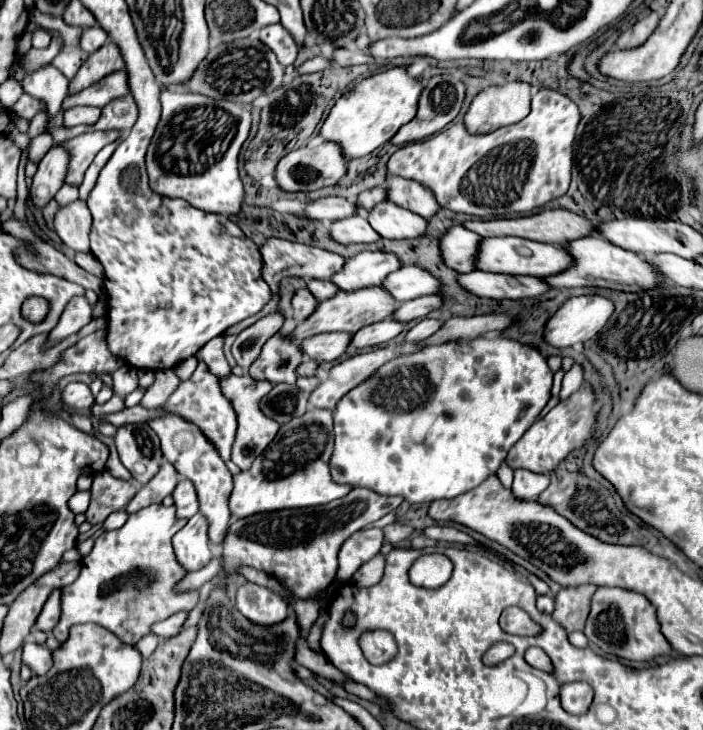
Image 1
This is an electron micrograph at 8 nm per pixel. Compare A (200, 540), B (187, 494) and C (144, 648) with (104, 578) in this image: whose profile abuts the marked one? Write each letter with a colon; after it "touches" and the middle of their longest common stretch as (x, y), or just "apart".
A: touches (174, 549)
B: touches (177, 514)
C: touches (142, 637)

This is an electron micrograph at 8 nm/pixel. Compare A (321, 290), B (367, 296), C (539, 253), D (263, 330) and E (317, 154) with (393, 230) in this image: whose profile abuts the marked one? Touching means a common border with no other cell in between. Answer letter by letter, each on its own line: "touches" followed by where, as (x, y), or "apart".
A: apart
B: apart
C: apart
D: apart
E: apart

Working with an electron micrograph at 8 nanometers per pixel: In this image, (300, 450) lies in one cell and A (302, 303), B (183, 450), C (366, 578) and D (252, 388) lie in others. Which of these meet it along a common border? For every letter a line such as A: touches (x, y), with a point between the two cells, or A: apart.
A: apart
B: touches (229, 496)
C: apart
D: touches (263, 450)

